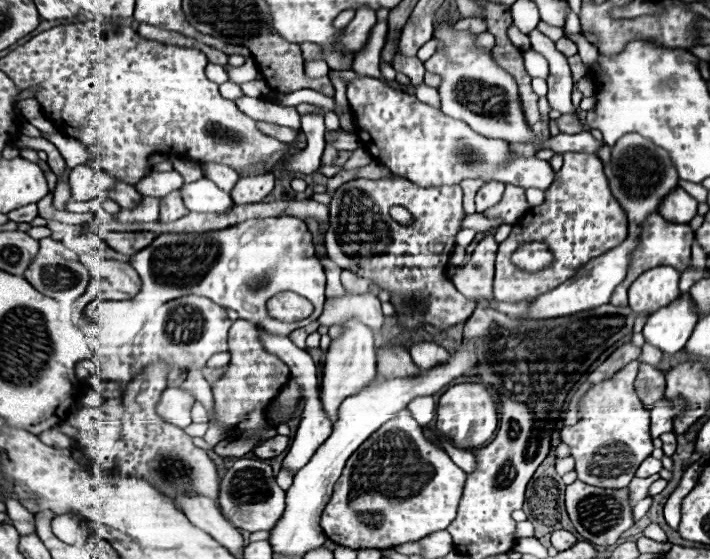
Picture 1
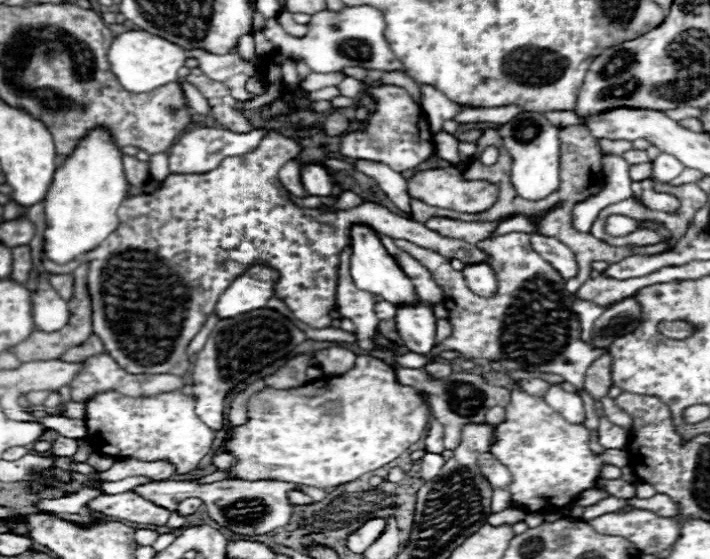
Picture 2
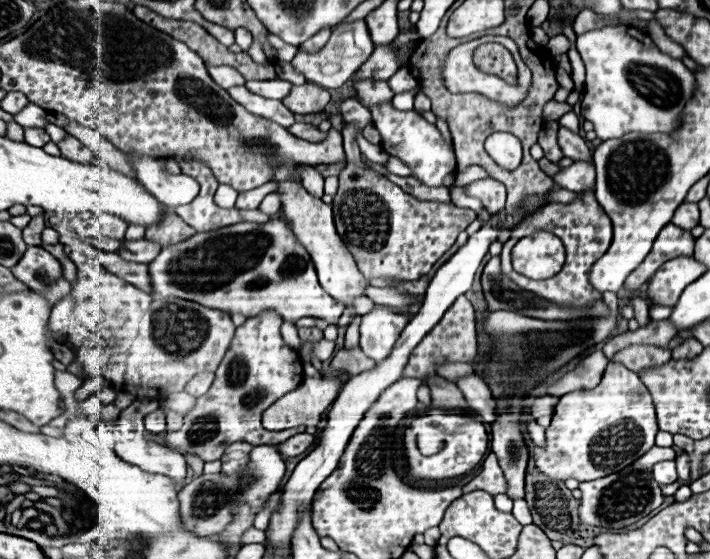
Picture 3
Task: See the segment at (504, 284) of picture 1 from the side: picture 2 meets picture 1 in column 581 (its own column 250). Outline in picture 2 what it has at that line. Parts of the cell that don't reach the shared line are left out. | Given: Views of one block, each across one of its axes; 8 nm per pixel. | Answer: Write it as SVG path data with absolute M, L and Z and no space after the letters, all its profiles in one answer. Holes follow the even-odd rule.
M268 128L268 134L264 136L264 140L260 142L260 148L256 148L256 152L250 152L248 156L232 156L224 162L220 162L220 168L214 168L212 172L206 172L204 176L176 176L176 174L170 174L160 188L156 188L152 194L146 194L146 196L134 196L134 198L124 198L124 202L120 204L118 208L118 218L120 218L120 226L116 228L116 232L112 232L112 236L108 236L108 240L104 244L100 244L98 248L94 248L92 252L88 252L84 256L84 260L90 264L88 268L88 290L90 290L90 296L92 296L92 328L94 328L94 334L102 340L104 344L104 350L118 362L118 366L122 366L126 372L136 372L136 374L176 374L176 376L184 376L190 368L190 360L188 360L188 354L186 354L186 348L190 344L190 340L196 336L196 332L204 326L206 318L212 314L220 294L238 278L242 276L242 272L246 272L250 266L268 266L276 272L280 272L280 280L276 282L276 296L294 312L294 316L298 320L302 320L304 324L312 326L312 328L328 328L332 326L332 316L330 312L336 310L336 284L338 284L338 264L340 264L340 254L344 250L344 246L350 244L350 226L352 224L366 224L368 228L372 228L374 232L378 234L386 234L390 238L402 238L402 240L408 240L408 242L414 242L422 248L428 248L432 252L438 252L440 256L446 256L446 258L456 258L464 264L482 264L482 262L488 262L488 254L482 252L478 246L474 244L468 244L468 242L462 242L462 240L452 240L452 238L444 238L444 236L438 236L438 232L432 232L428 230L424 224L412 220L412 218L402 218L398 214L392 214L388 208L380 206L380 204L374 204L374 202L364 202L356 208L350 208L350 210L336 210L334 206L322 206L322 208L298 208L292 200L290 200L290 194L284 192L282 184L278 182L278 170L288 162L288 160L294 160L298 154L302 152L302 146L290 138L290 136L284 136L272 128Z

